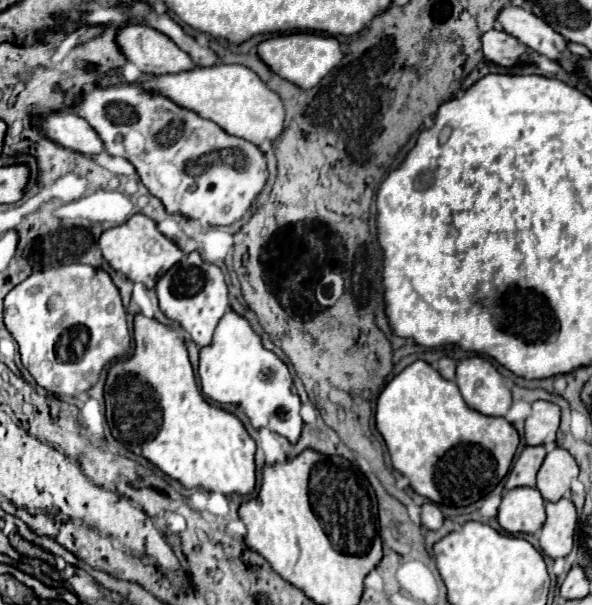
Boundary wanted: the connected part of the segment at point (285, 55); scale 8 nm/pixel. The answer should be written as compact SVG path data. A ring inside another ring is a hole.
M288 34L288 36L274 36L264 40L258 46L260 58L284 80L296 84L298 88L314 88L340 60L344 58L344 50L334 36L318 36L318 34Z

